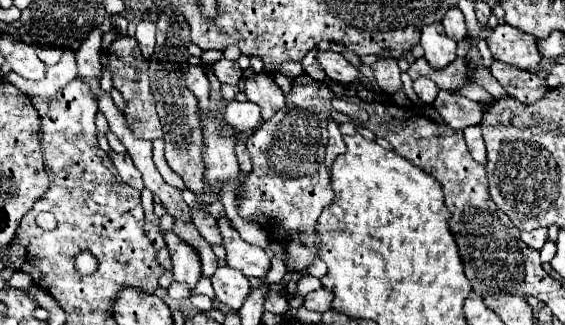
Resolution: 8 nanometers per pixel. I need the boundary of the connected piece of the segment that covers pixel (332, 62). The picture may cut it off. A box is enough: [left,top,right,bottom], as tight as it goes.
[318,51,358,85]

